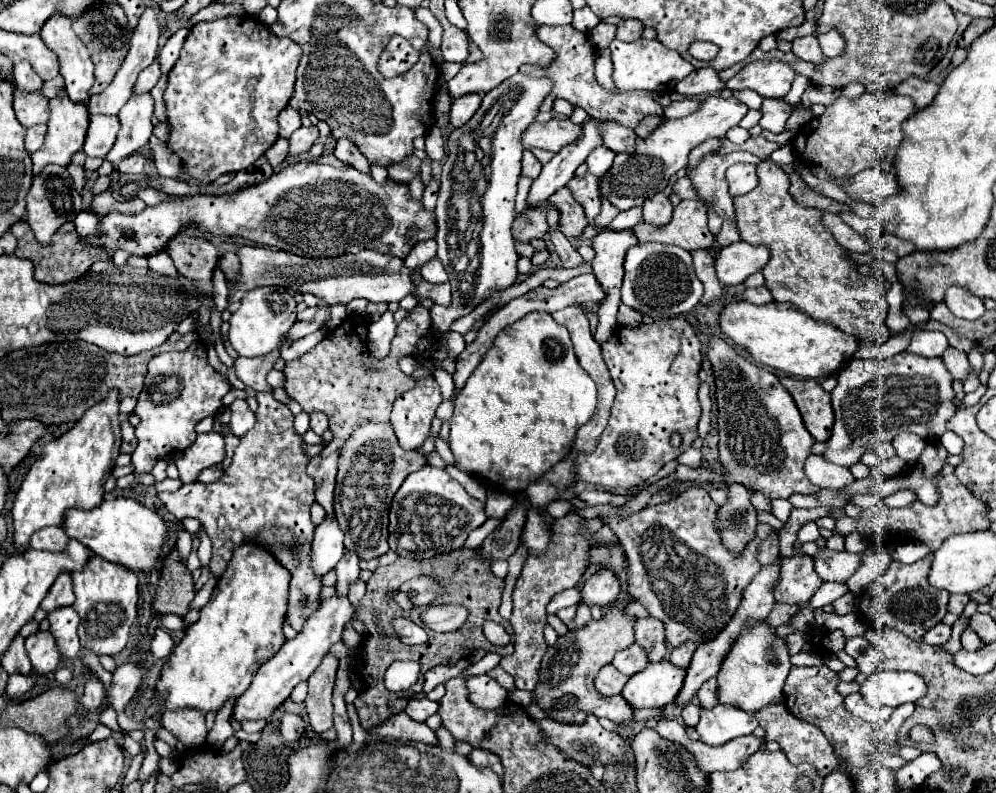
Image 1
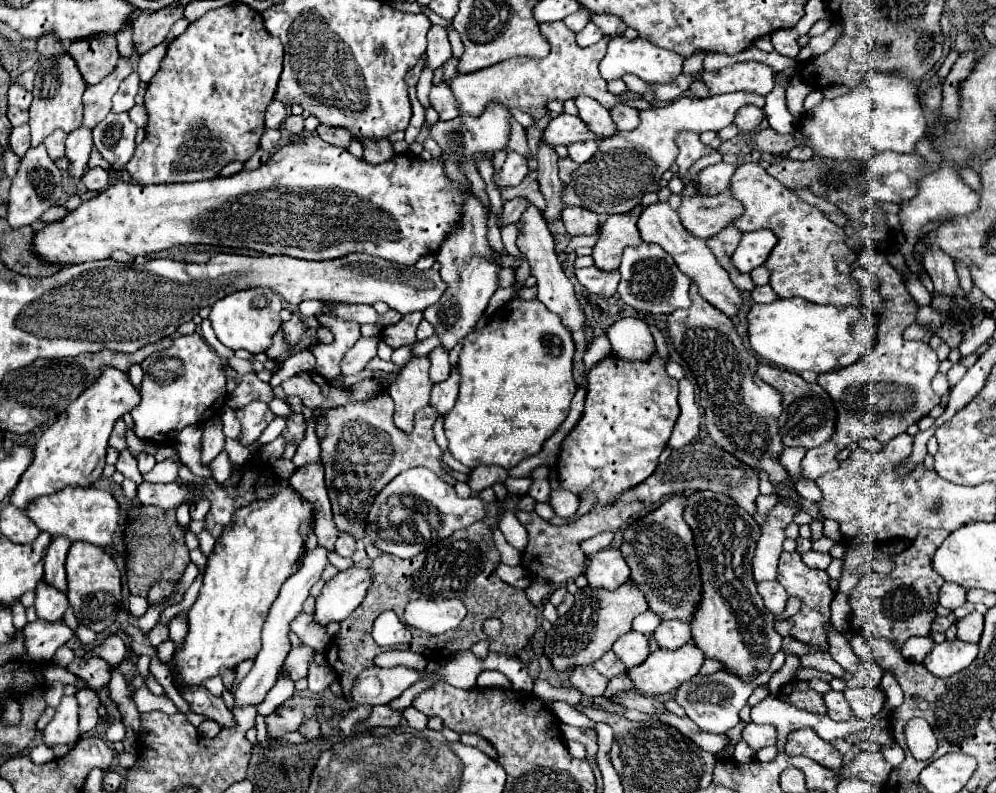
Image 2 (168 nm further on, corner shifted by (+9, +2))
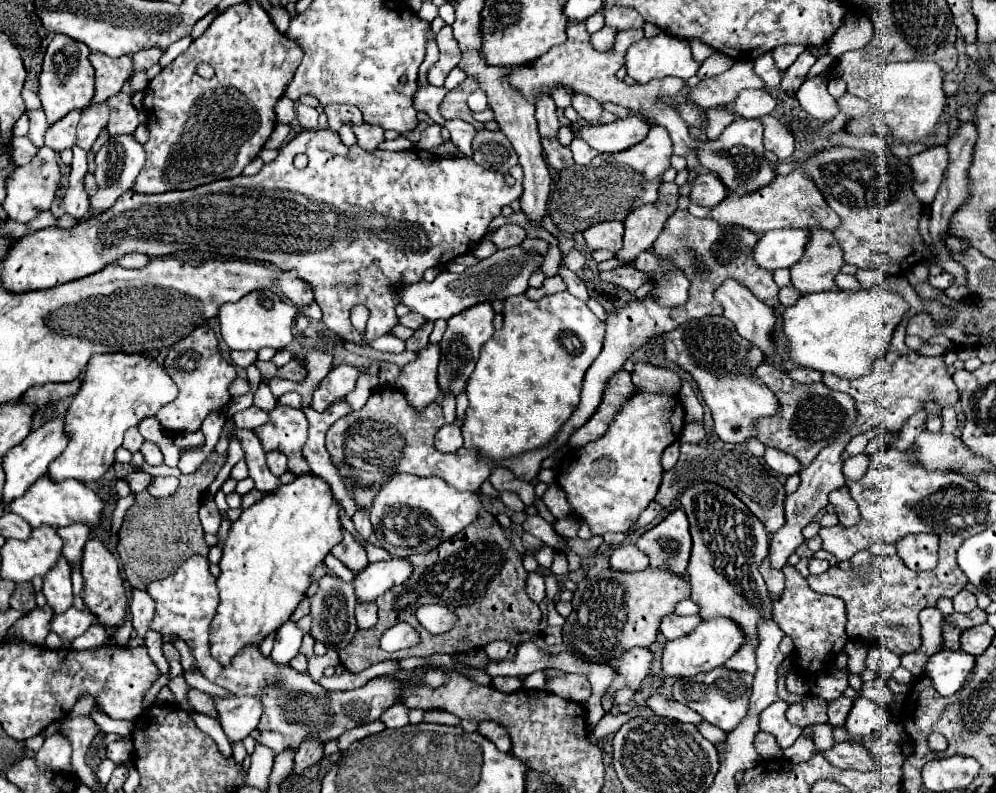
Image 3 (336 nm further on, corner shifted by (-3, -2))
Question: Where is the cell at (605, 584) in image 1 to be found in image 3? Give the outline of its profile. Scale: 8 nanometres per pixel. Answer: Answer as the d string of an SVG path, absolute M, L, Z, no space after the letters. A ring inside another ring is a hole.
M632 542L630 544L620 544L618 548L614 548L612 556L610 556L610 570L614 572L640 572L648 566L648 558L646 554L642 554Z

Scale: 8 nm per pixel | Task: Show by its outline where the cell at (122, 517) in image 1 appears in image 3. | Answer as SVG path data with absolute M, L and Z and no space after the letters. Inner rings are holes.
M48 476L38 478L24 496L16 498L16 502L12 502L12 506L8 506L12 512L20 514L32 528L38 526L52 526L52 528L60 528L60 526L70 526L76 522L86 524L88 528L96 528L98 522L104 516L104 500L86 484L80 484L76 480L68 480L62 484L56 484L52 480L48 480Z

